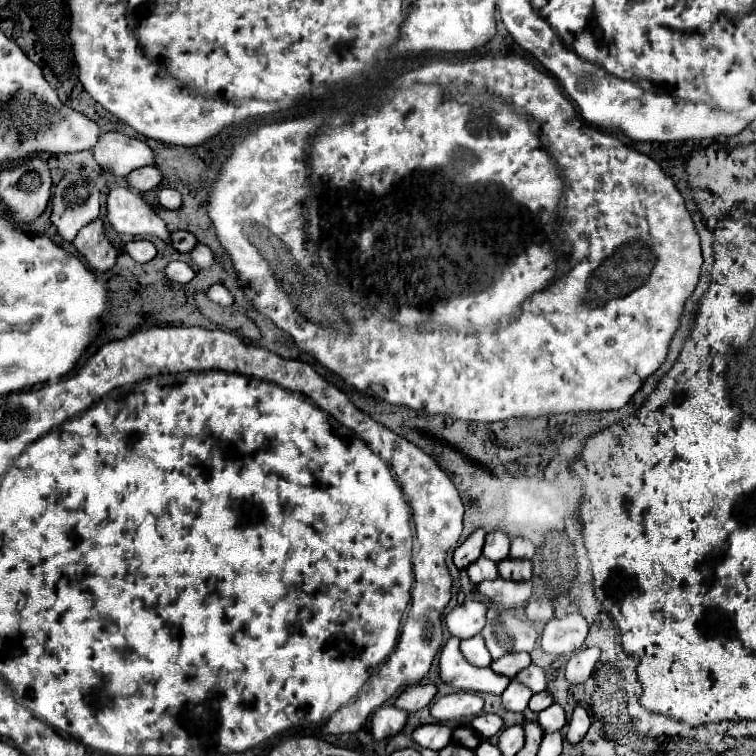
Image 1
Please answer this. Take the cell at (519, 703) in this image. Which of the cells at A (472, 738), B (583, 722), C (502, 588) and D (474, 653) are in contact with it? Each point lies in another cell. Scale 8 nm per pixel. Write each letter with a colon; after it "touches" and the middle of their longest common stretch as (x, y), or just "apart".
A: apart
B: apart
C: apart
D: apart

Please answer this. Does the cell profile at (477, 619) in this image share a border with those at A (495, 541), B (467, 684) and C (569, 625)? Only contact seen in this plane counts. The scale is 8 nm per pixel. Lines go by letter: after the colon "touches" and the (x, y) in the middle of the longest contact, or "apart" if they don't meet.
A: apart
B: touches (454, 636)
C: apart

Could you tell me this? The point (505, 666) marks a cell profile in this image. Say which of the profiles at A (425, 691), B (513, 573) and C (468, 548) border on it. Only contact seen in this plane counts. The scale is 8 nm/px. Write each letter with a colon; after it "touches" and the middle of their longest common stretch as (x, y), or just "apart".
A: apart
B: apart
C: apart

